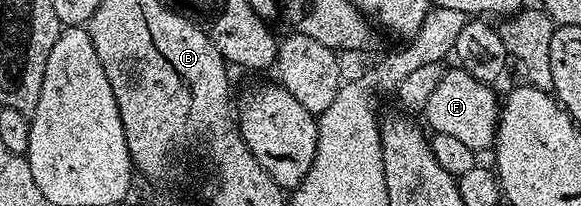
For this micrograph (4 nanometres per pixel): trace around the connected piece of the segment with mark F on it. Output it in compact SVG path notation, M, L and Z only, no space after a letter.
M461 67L447 68L442 74L436 91L428 98L424 110L425 124L434 133L449 135L460 143L472 147L475 151L489 150L494 144L494 134L498 127L500 97L493 93L487 82L468 75Z

